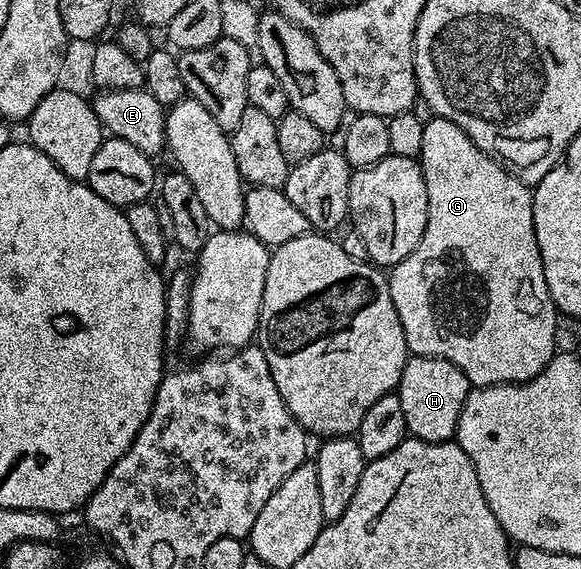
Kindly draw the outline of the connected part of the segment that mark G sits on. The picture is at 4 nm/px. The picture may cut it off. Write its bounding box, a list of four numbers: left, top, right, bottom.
[387,117,558,386]

